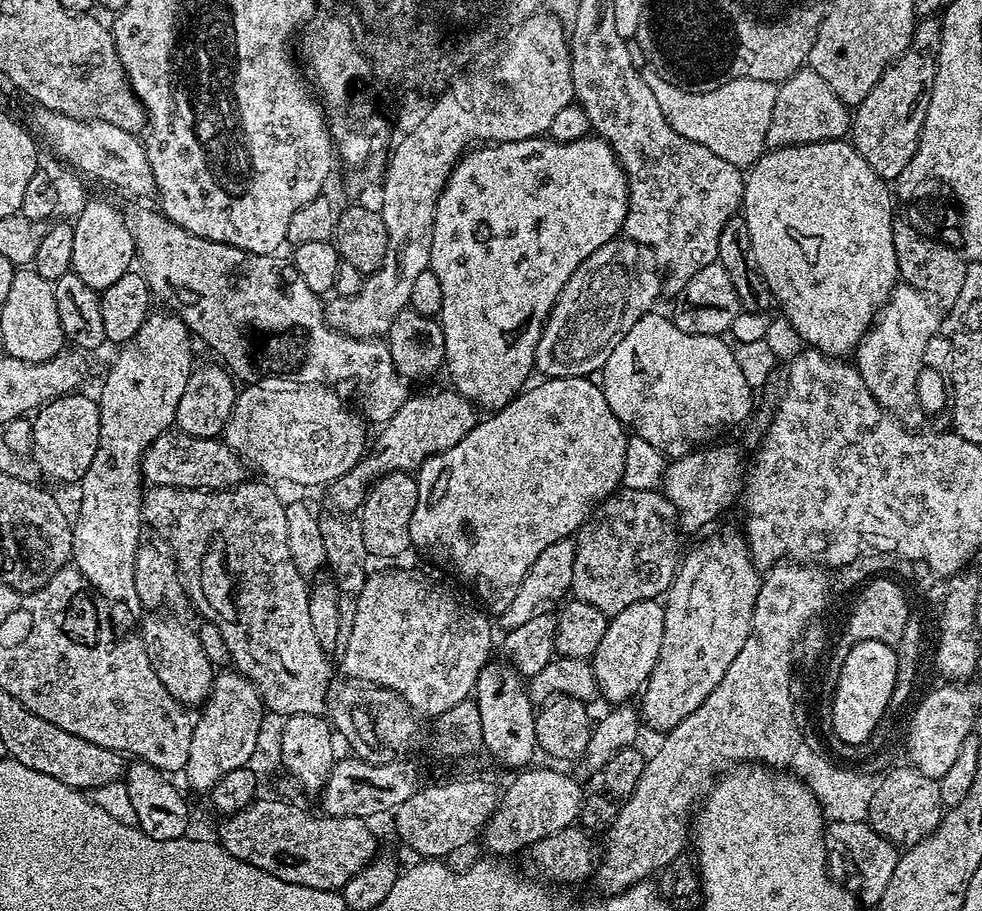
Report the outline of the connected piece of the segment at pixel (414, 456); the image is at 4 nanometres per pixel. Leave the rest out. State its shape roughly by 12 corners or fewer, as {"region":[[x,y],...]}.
{"region":[[455,390],[409,395],[349,472],[327,485],[356,514],[370,485],[458,446],[478,409]]}

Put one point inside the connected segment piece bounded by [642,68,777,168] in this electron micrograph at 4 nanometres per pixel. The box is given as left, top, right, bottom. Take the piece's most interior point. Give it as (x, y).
(731, 120)

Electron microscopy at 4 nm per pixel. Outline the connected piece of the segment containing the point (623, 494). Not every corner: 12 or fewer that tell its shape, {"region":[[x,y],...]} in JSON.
{"region":[[617,491],[575,533],[571,595],[609,618],[663,597],[681,551],[663,491]]}

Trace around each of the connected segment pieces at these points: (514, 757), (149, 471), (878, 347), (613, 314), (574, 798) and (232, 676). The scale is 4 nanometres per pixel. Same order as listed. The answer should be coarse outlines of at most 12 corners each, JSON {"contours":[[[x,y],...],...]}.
{"contours":[[[485,664],[474,699],[482,748],[524,770],[538,752],[520,673]],[[163,432],[140,475],[157,488],[223,490],[245,465],[223,439]],[[897,283],[854,349],[866,390],[889,416],[920,420],[915,363],[937,305]],[[606,242],[570,274],[535,371],[599,373],[653,311],[661,273],[640,245]],[[529,767],[499,797],[482,840],[496,858],[577,823],[582,791]],[[217,671],[182,776],[208,794],[258,752],[266,709],[239,672]]]}

